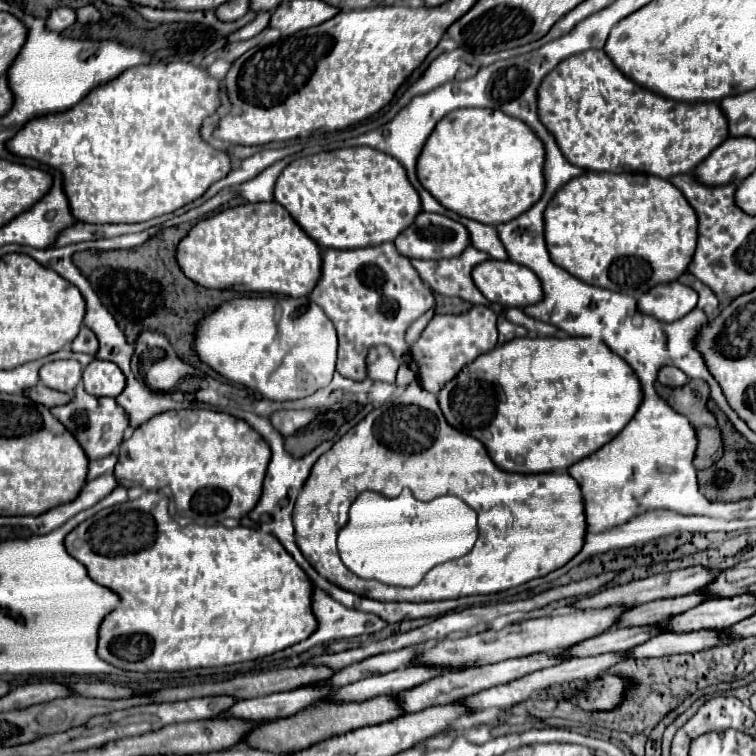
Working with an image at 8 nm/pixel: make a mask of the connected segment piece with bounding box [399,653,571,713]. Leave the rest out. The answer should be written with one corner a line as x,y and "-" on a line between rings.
535,653
535,655
527,655
527,657
517,657
517,659
505,659
499,663
491,663
491,665
481,665
481,667
473,667
473,669
465,669
465,671
457,671
457,673
449,673
449,675
441,675
437,679
431,679
419,687
413,687
411,691
405,691
399,695
403,707
407,707
407,711
417,713
423,711
427,707
435,707
435,705
447,705
457,701
459,697
469,697
475,695
479,691
491,689
495,685
505,685
511,683
515,679
521,679
523,675
529,675
533,671
539,669
547,669
547,667
555,667
557,663
565,663
567,659
571,659
569,655
559,655
559,653

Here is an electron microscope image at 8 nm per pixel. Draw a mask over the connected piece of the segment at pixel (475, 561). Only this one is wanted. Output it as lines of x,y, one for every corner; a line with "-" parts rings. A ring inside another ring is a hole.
413,381
401,395
373,409
363,421
359,421
349,433
345,433
325,455
319,457
319,461
311,469
309,479
303,485
301,497
295,503
293,523
295,523
295,535
301,553
315,567
315,571
321,573
321,577
361,597
369,597
377,601
443,601
443,599
457,599
467,595
487,595
487,593
507,591
531,579
543,577
569,563
583,549
585,535
587,535
583,491
569,473
519,475
495,467
483,443
479,443
471,435
463,435
461,431
455,431
443,419
443,413
439,411
437,405
437,397
431,395
429,391
423,391
417,381
-
405,487
409,487
413,495
421,501
431,501
437,495
455,495
463,499
469,507
473,507
479,515
479,539
475,547
465,557
433,567
425,575
425,579
415,587
391,587
379,581
359,579
357,575
351,575
351,571
343,565
335,543
339,529
349,519
351,503
363,491
381,491
381,495
395,497

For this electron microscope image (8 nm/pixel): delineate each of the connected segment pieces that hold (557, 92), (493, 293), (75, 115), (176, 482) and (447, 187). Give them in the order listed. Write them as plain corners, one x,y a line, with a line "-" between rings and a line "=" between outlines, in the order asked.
589,49
573,55
559,63
539,87
539,119
557,139
563,155
573,165
585,171
607,171
607,173
631,173
645,171
661,179
693,173
713,149
717,149
729,137
729,123
719,103
699,101
683,103
671,101
663,95
641,87
627,75
623,75
603,49
=
489,259
487,263
479,263
473,269
473,281
487,301
503,307
527,307
543,299
539,277
513,261
=
175,61
137,65
107,85
93,89
77,107
73,107
73,111
29,121
15,135
15,139
7,143
7,149
15,155
31,157
53,169
59,169
65,177
65,193
71,203
71,211
79,221
147,221
165,213
173,213
175,209
199,199
215,181
229,175
229,155
209,147
209,143
201,139
203,121
221,107
221,91
223,87
219,79
213,79
205,69
191,63
=
213,409
167,411
137,427
133,435
121,443
115,479
123,487
145,487
145,493
147,489
169,487
181,517
187,517
199,525
215,525
229,517
241,519
255,507
263,491
261,487
269,459
271,451
267,441
243,419
=
455,109
439,121
427,139
417,161
417,177
443,207
485,225
501,225
523,215
523,211
541,199
545,191
543,167
543,141
521,119
505,115
499,109

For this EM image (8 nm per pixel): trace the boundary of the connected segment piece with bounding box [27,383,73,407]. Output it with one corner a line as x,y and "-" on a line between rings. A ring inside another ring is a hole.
39,383
39,385
33,387
33,389
27,389
27,395
29,395
31,399
35,399
37,403
47,405
47,407
57,407
57,405
69,403
69,401
73,399
73,393
61,393
61,391
55,391
55,389
45,387
43,383

